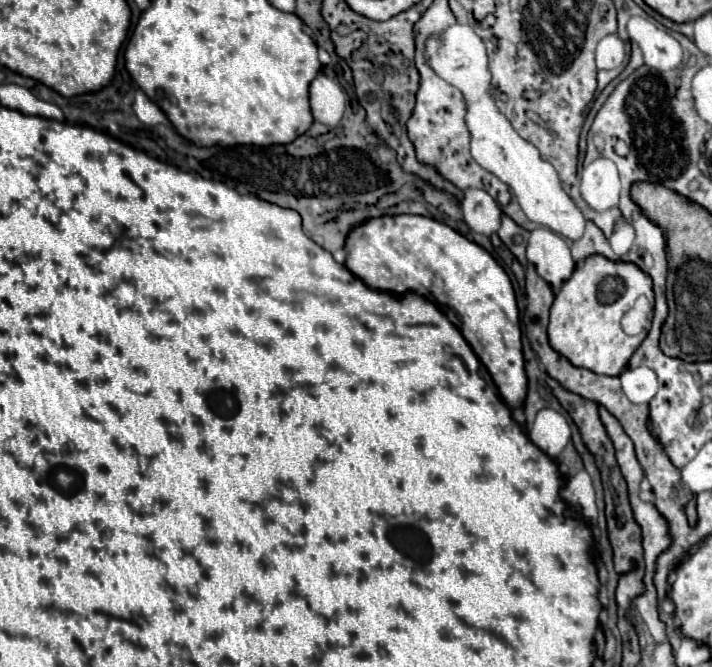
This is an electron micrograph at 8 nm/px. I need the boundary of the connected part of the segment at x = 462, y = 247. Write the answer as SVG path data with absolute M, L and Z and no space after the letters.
M402 215L402 217L378 217L374 221L366 221L362 229L354 229L350 233L350 241L346 241L346 267L370 289L388 291L392 295L404 293L418 293L428 301L436 303L452 323L458 325L460 333L484 363L488 373L492 375L502 399L510 409L524 407L526 391L528 391L528 377L524 369L524 355L522 355L522 333L520 333L520 319L518 319L518 305L514 297L514 289L506 271L498 265L498 261L482 249L478 243L466 239L452 227L434 221L430 217L418 215Z

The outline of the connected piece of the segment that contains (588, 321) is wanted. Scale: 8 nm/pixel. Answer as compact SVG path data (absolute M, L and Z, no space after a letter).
M598 255L588 257L574 269L574 275L570 281L566 281L566 285L562 285L550 307L550 345L574 367L584 367L598 375L618 377L628 365L634 349L646 337L646 331L640 335L626 335L620 327L622 315L634 305L640 295L648 297L648 301L654 301L650 277L642 273L634 263L612 263L606 257Z

